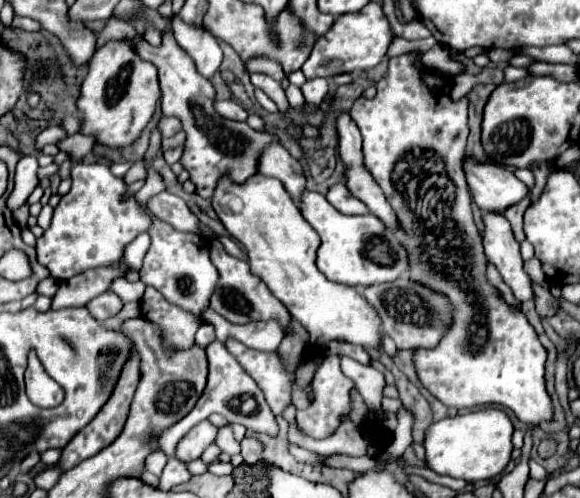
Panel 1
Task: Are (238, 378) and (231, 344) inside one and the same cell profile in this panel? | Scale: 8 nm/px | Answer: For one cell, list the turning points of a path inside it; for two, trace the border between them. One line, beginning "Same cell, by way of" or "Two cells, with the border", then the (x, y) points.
Two cells, with the border (225, 345), (228, 352), (243, 367), (243, 370), (246, 370), (252, 379), (255, 380), (256, 384), (259, 385), (276, 417)

